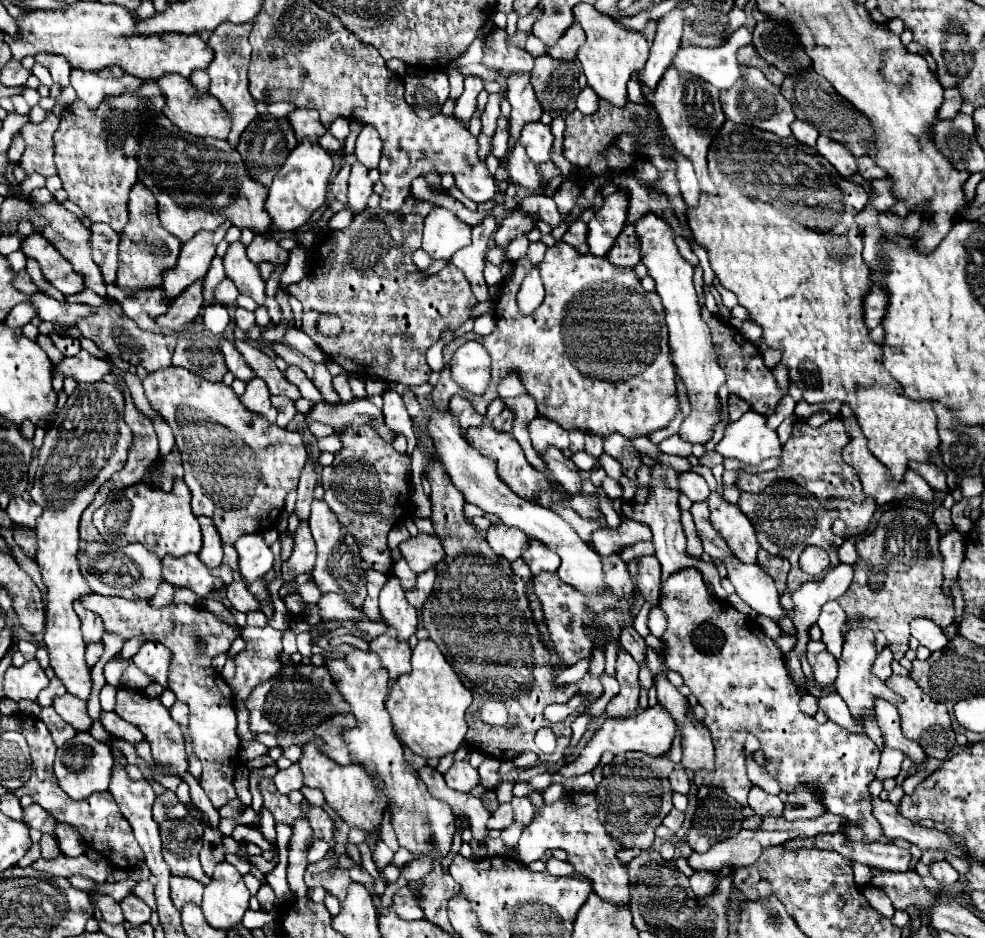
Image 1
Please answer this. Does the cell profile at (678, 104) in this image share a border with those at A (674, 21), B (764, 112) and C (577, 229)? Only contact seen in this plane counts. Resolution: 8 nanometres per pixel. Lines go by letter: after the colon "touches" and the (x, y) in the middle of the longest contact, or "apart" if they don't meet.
A: touches (659, 79)
B: touches (721, 106)
C: apart

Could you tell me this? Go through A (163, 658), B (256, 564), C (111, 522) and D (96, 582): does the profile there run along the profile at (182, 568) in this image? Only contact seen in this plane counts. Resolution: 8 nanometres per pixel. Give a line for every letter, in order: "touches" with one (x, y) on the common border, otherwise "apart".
A: apart
B: apart
C: touches (179, 556)
D: touches (161, 571)

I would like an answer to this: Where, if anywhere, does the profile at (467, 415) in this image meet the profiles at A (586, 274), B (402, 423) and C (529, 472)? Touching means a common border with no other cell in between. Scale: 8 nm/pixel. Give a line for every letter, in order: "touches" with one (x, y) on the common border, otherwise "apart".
A: touches (469, 400)
B: apart
C: touches (473, 426)

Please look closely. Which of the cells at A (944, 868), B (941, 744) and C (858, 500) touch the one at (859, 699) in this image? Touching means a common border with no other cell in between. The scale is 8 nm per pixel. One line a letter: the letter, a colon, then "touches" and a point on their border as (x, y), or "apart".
A: apart
B: touches (895, 692)
C: apart

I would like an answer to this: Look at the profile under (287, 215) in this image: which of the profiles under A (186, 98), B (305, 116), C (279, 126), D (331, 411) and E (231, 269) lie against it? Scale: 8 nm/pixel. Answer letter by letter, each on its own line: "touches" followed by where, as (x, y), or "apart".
A: apart
B: touches (308, 139)
C: touches (282, 164)
D: apart
E: apart

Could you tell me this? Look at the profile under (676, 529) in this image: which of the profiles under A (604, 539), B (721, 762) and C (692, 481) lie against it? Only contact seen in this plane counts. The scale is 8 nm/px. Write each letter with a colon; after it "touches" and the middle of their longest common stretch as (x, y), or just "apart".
A: touches (642, 523)
B: touches (703, 582)
C: touches (677, 482)

